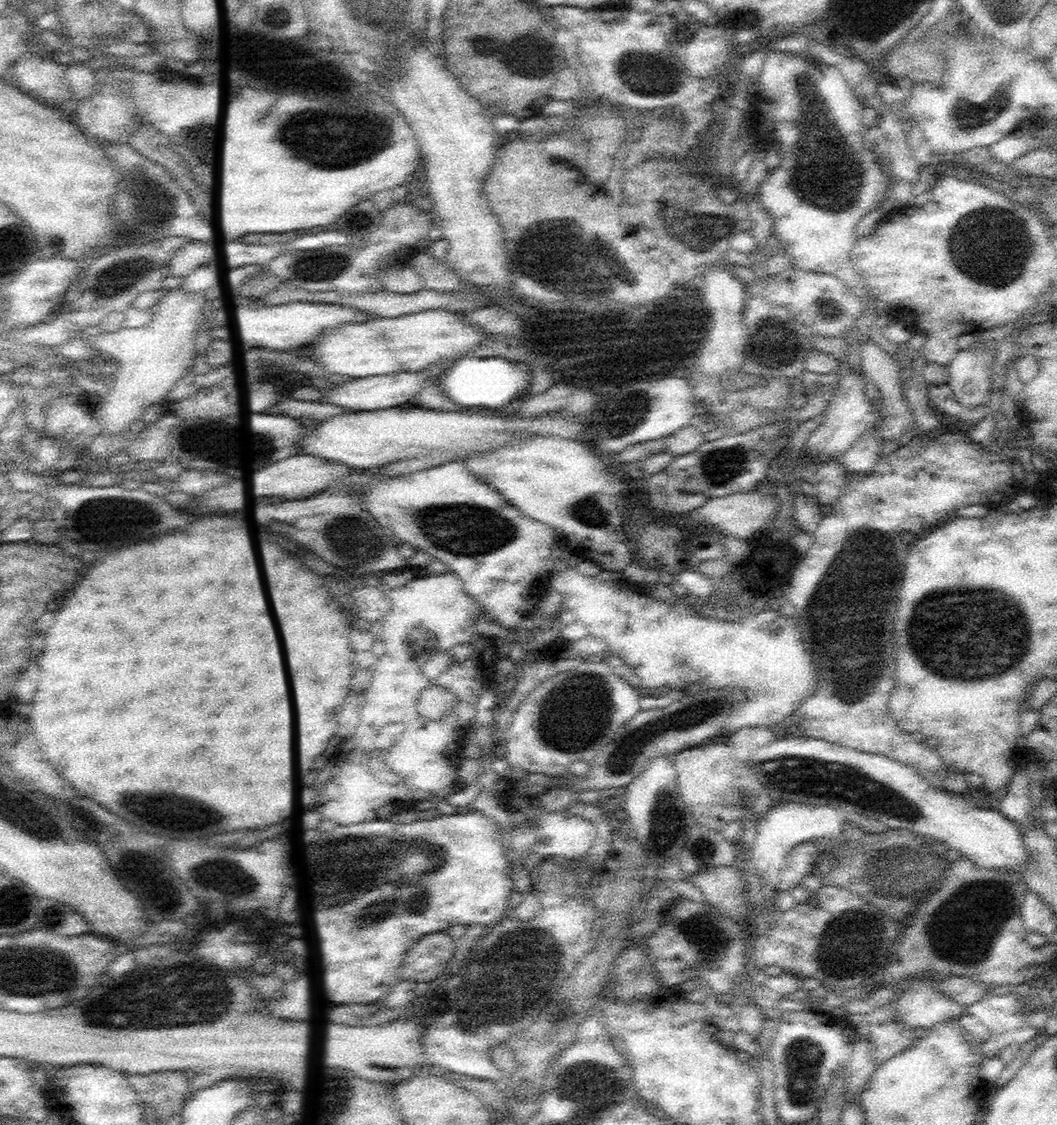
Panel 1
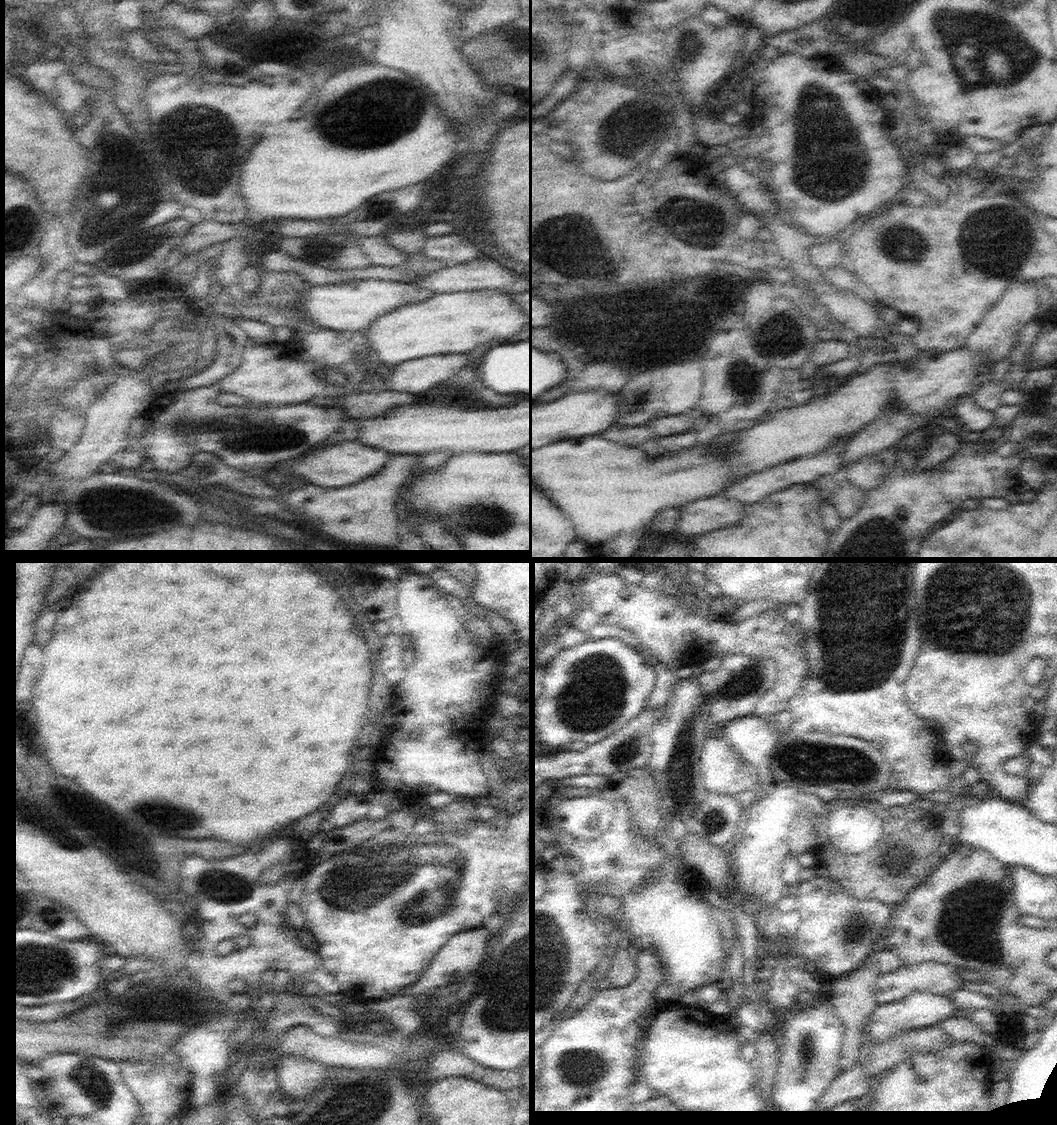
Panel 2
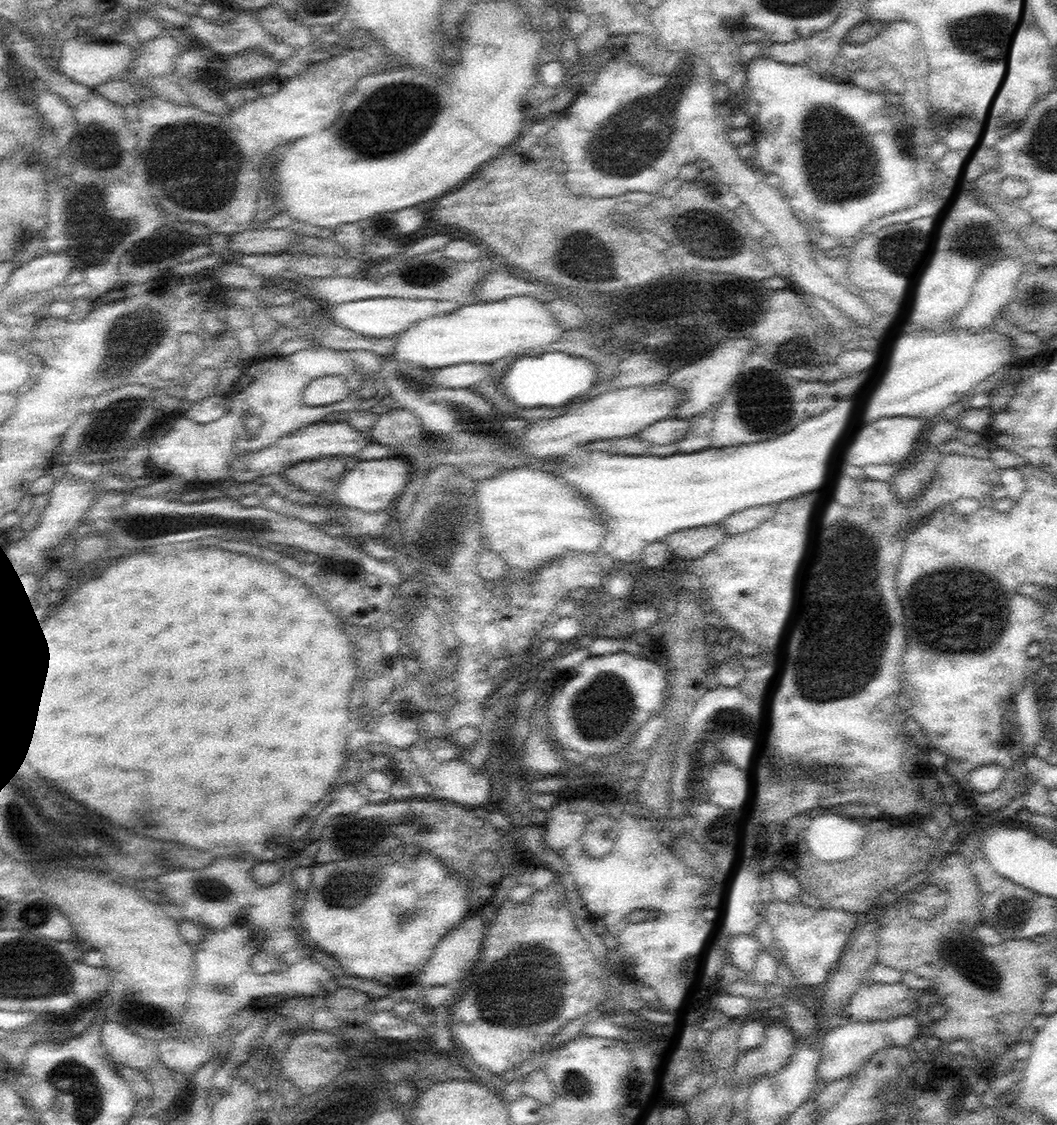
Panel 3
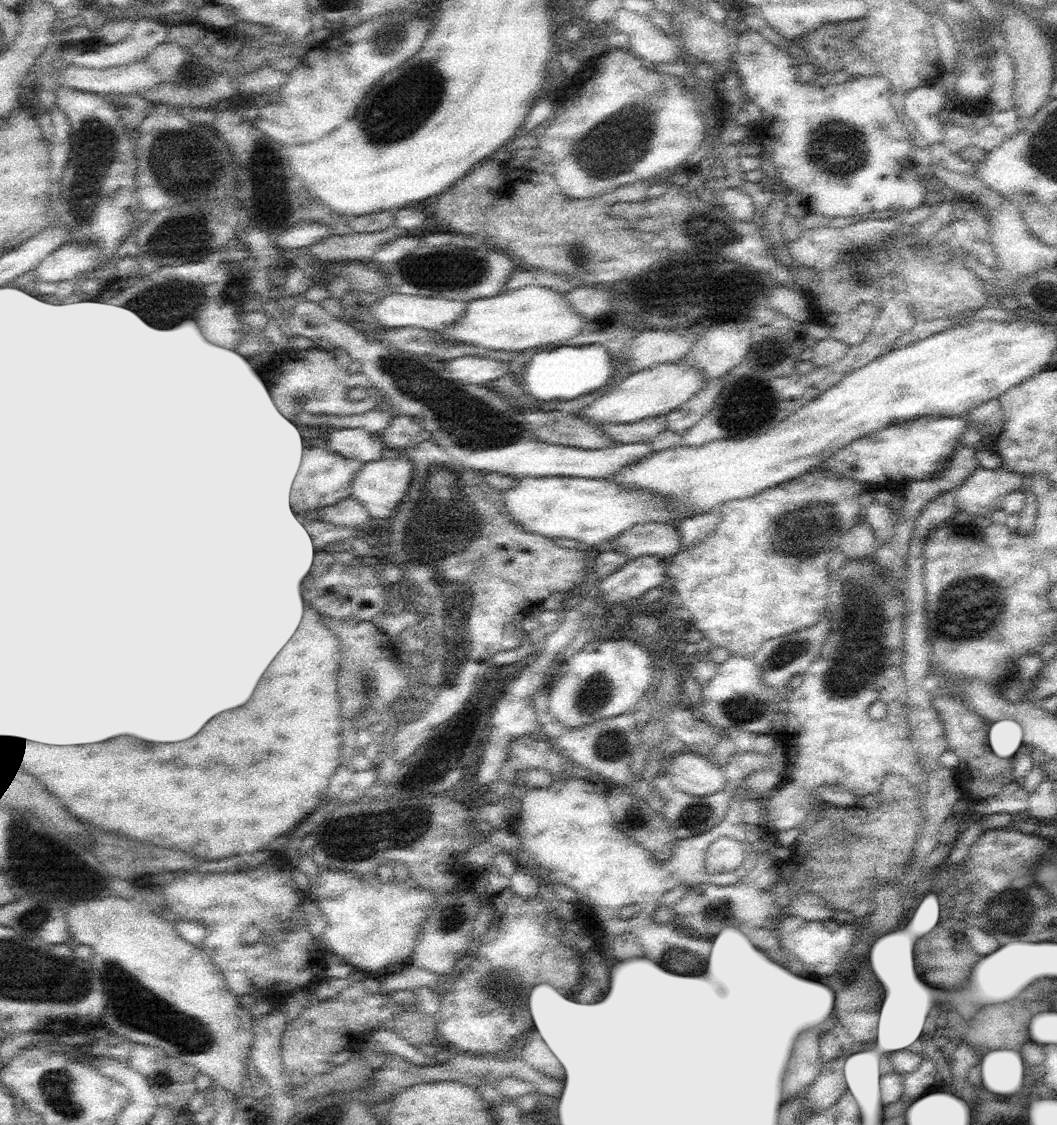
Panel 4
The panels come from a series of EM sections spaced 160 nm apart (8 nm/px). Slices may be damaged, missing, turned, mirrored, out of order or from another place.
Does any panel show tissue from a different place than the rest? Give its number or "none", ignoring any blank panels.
none

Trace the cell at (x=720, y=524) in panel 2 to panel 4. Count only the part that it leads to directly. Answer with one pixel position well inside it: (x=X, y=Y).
(x=655, y=540)

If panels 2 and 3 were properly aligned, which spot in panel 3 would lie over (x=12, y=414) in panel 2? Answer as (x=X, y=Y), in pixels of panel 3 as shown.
(x=9, y=428)

